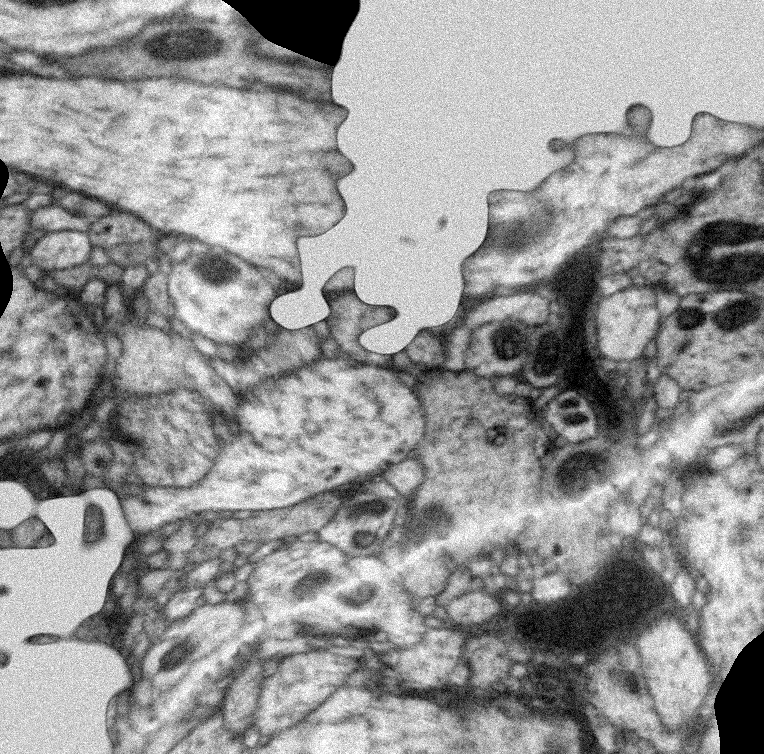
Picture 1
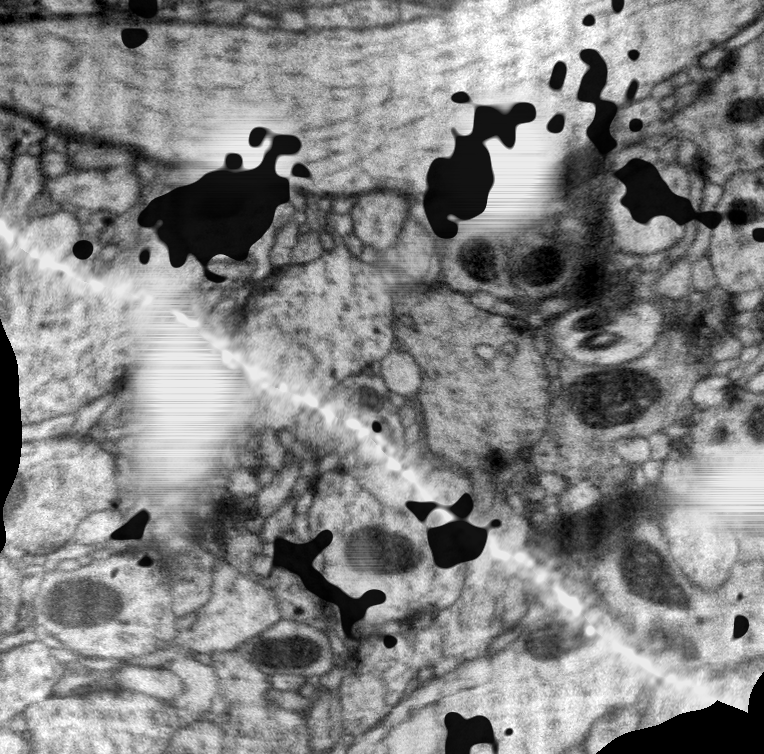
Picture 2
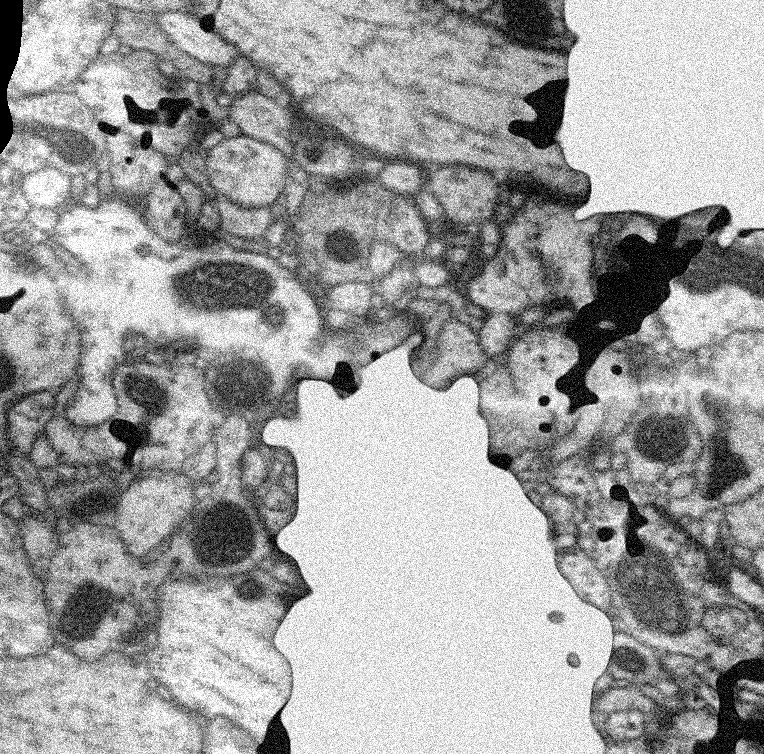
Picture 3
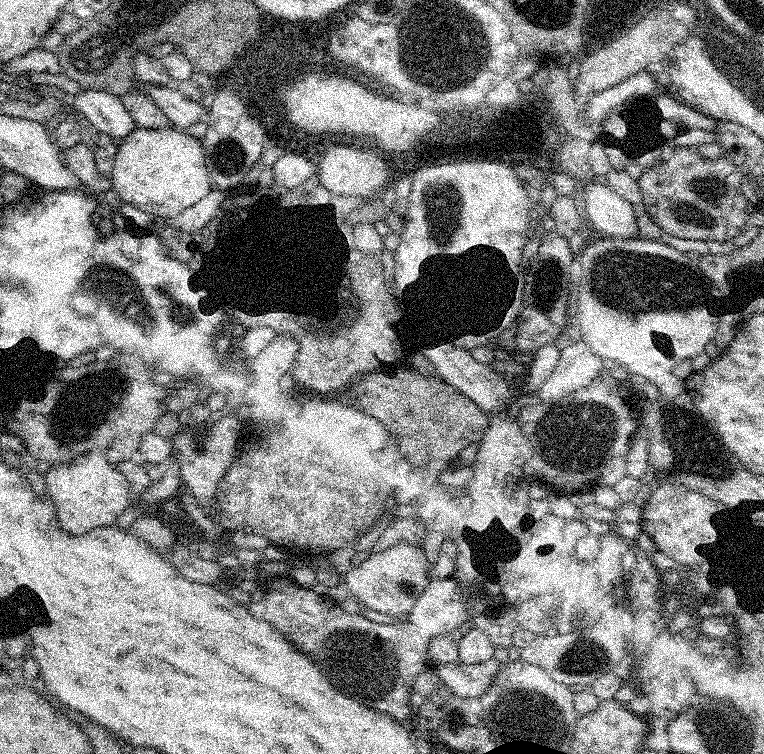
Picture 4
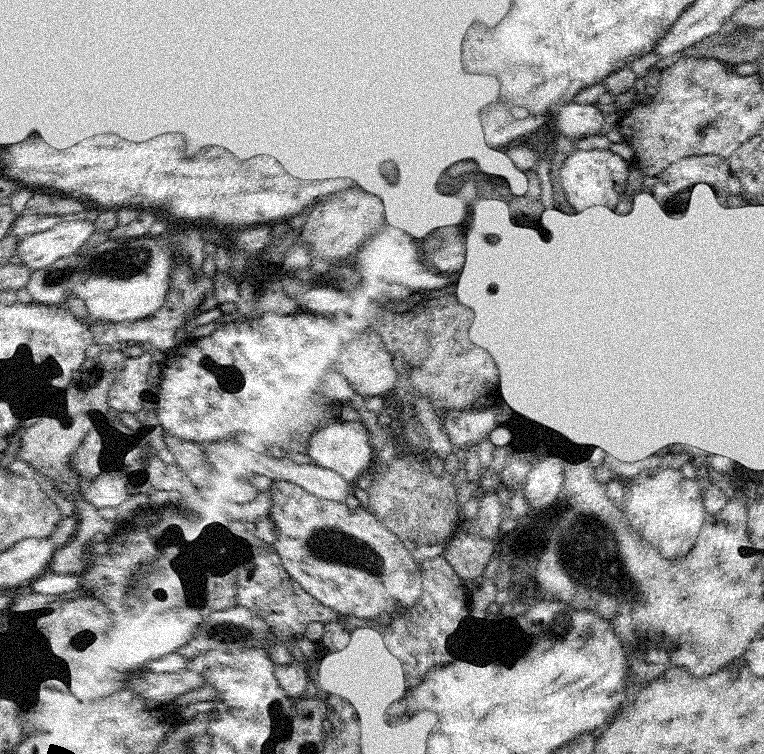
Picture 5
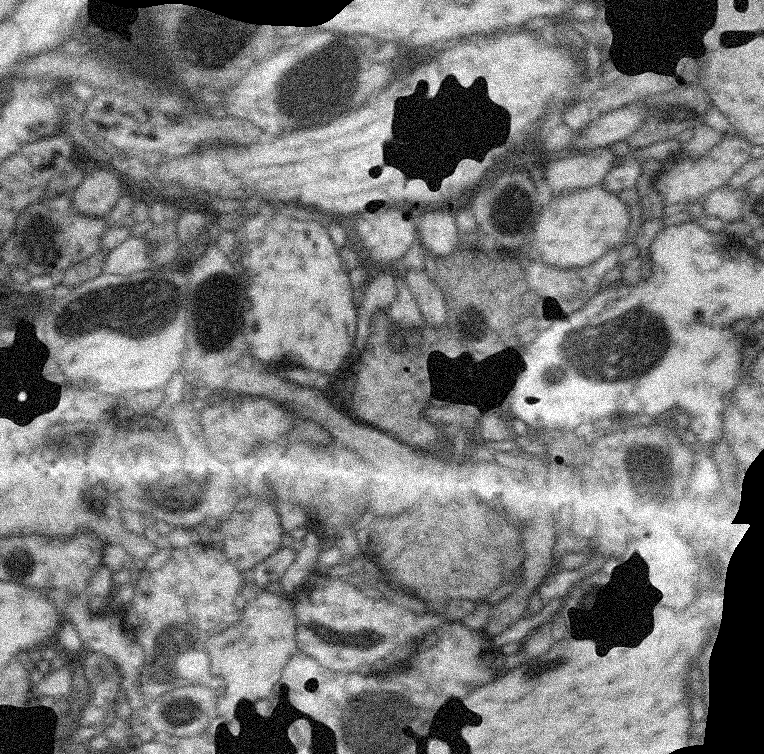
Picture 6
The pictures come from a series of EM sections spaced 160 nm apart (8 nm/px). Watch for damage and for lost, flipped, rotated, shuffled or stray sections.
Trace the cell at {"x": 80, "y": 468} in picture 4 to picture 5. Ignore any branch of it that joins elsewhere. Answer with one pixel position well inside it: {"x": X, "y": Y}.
{"x": 665, "y": 506}

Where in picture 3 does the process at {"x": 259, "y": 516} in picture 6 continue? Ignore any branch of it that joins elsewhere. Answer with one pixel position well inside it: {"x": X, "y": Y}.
{"x": 573, "y": 477}

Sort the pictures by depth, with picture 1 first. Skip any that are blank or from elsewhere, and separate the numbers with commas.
1, 2, 5, 3, 6, 4

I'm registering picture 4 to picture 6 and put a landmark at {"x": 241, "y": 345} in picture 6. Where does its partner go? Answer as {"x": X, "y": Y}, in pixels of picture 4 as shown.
{"x": 520, "y": 317}

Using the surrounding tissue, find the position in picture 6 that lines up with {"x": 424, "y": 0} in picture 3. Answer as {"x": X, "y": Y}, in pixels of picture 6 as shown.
{"x": 423, "y": 44}

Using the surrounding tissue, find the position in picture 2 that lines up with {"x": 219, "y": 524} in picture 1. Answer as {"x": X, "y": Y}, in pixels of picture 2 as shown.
{"x": 253, "y": 458}

